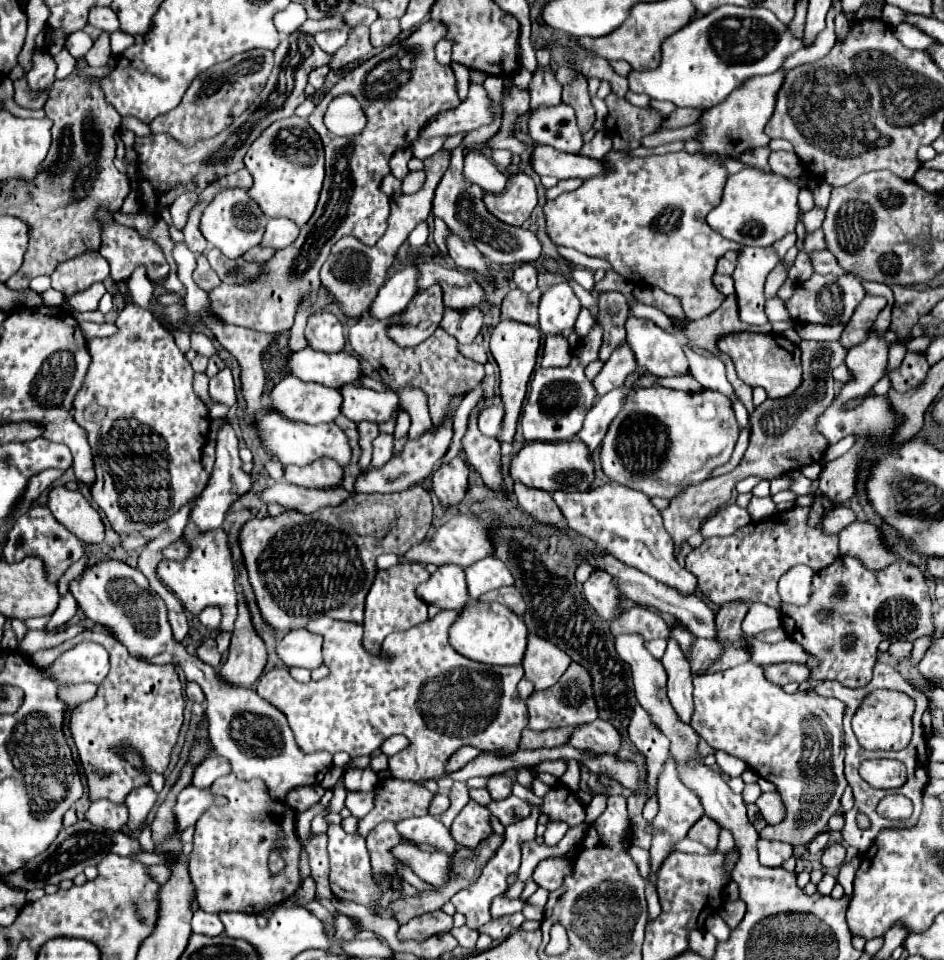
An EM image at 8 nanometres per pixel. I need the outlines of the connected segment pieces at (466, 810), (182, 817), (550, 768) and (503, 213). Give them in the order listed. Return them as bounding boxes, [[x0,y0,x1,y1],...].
[[451,801,493,847],[175,785,225,833],[531,761,567,777],[483,173,537,225]]

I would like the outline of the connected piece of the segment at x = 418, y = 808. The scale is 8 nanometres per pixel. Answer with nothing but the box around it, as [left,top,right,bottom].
[357,777,435,837]

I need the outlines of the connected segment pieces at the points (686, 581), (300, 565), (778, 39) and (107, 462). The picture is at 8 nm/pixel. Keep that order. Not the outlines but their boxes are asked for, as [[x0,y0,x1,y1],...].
[[553,483,697,595],[241,487,433,631],[629,5,801,109],[75,303,211,533]]

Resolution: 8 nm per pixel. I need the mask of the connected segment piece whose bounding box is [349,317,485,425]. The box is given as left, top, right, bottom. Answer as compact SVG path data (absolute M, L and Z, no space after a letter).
M361 319L349 329L349 339L355 349L355 353L367 361L389 385L393 391L403 389L403 387L417 387L427 395L427 405L429 413L435 425L443 423L447 419L447 411L451 407L451 399L455 397L465 397L469 391L473 391L485 377L483 365L475 363L467 357L463 357L457 351L457 341L455 337L447 335L445 331L437 331L427 339L425 343L411 347L411 349L401 349L387 335L387 321L373 321L373 319Z

